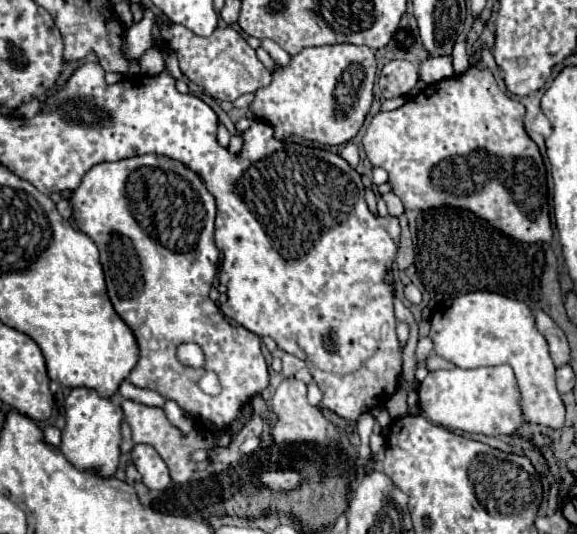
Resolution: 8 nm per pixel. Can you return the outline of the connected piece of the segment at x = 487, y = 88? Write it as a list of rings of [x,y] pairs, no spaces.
[[[468,69],[456,77],[428,85],[414,99],[408,99],[400,109],[376,113],[364,135],[364,151],[374,167],[388,171],[394,193],[406,209],[430,207],[460,207],[476,213],[510,237],[524,243],[552,239],[546,169],[536,143],[524,131],[524,105],[508,97],[496,83],[492,71]]]

